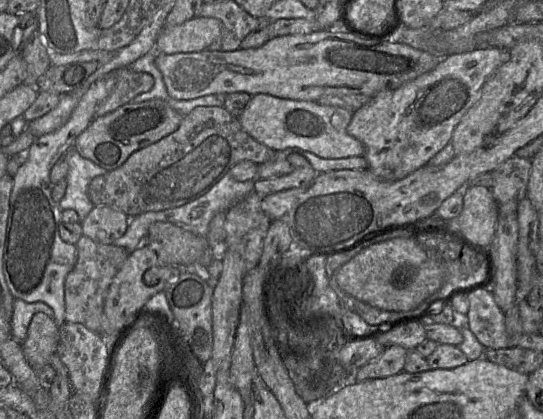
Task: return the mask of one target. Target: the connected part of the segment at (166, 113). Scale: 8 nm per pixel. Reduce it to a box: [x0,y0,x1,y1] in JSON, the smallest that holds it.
[73,99,183,171]

